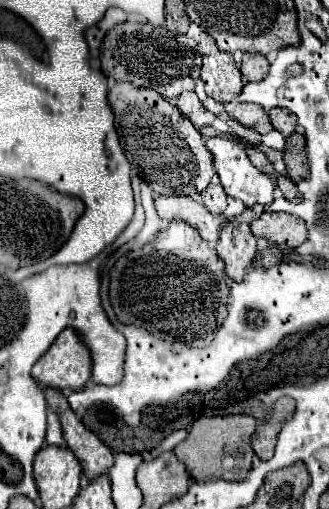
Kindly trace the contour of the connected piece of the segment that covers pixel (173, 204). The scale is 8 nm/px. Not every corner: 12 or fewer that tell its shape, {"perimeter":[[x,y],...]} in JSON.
{"perimeter":[[185,195],[155,199],[165,221],[187,221],[205,241],[217,241],[225,215],[211,215]]}

